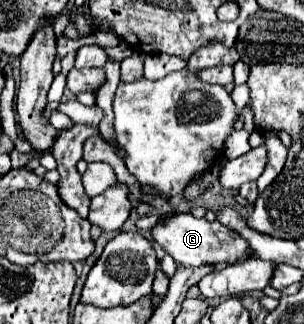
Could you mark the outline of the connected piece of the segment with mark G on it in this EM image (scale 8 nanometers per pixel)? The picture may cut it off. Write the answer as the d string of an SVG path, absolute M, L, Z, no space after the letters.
M173 213L169 219L159 221L153 227L153 239L175 259L175 263L183 267L201 267L201 265L217 265L233 261L245 261L245 257L253 257L249 253L249 243L233 229L221 225L219 221L209 223L207 219L195 219L189 213Z

